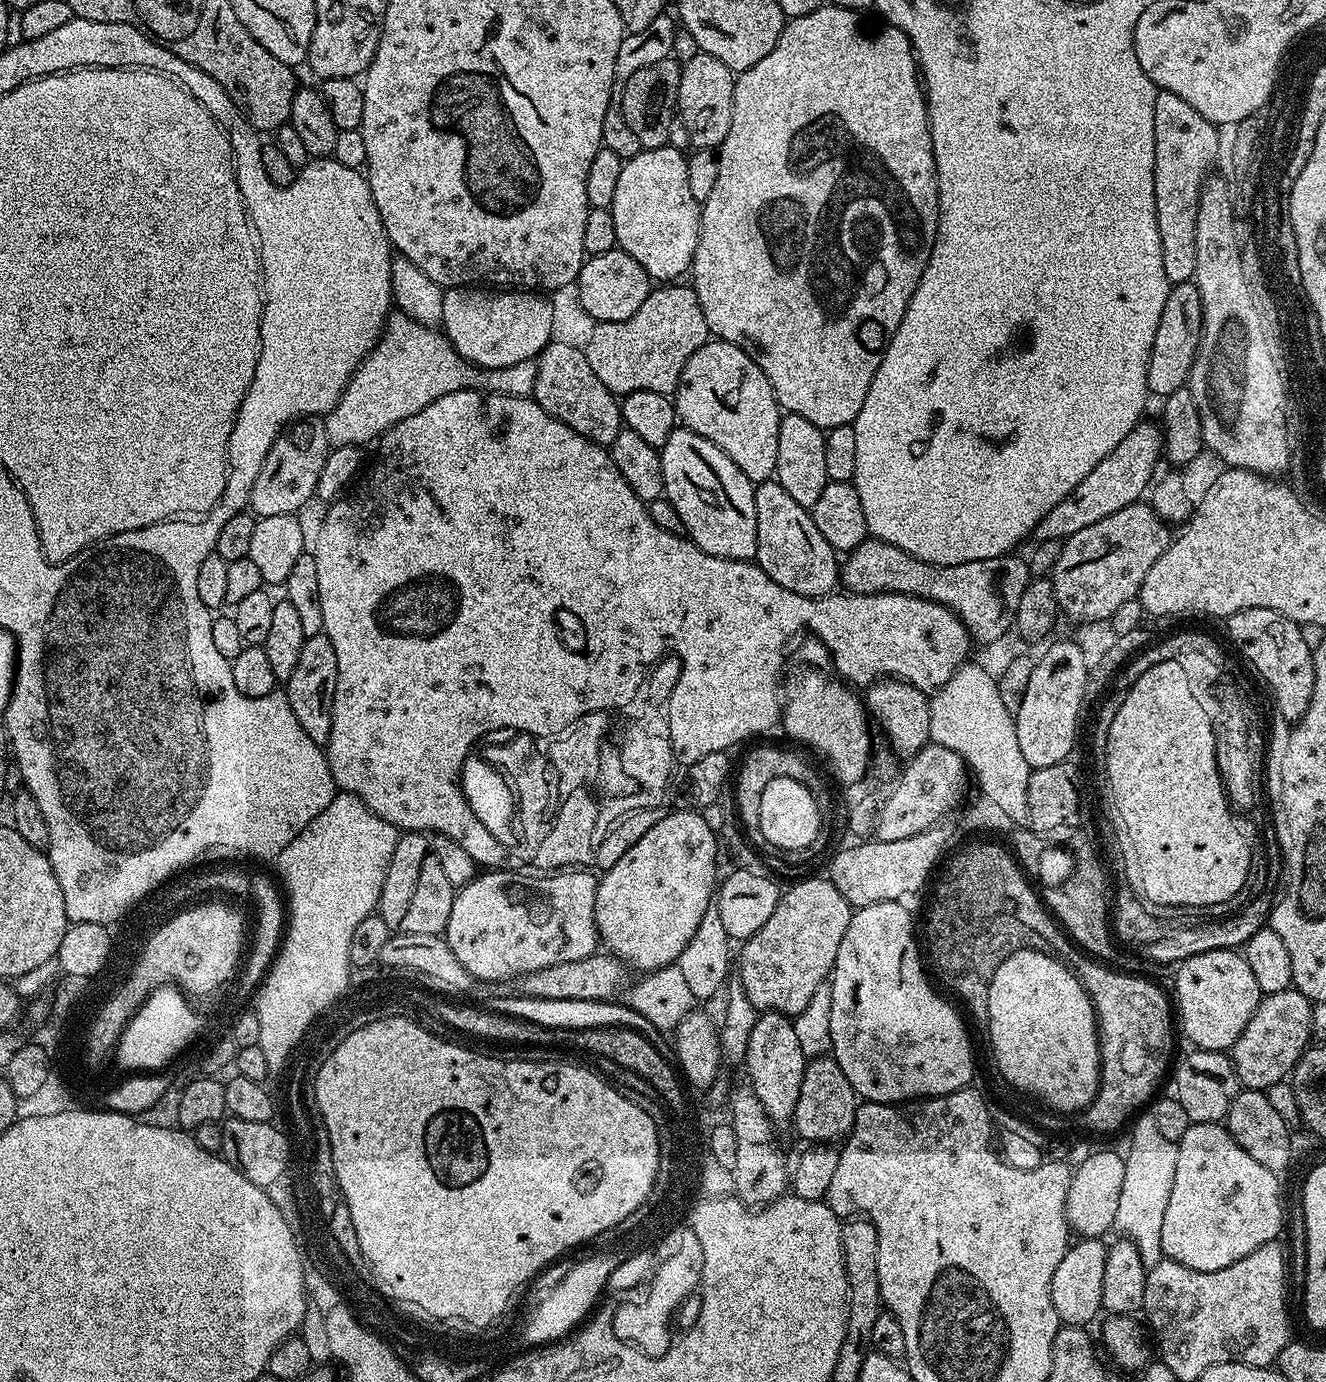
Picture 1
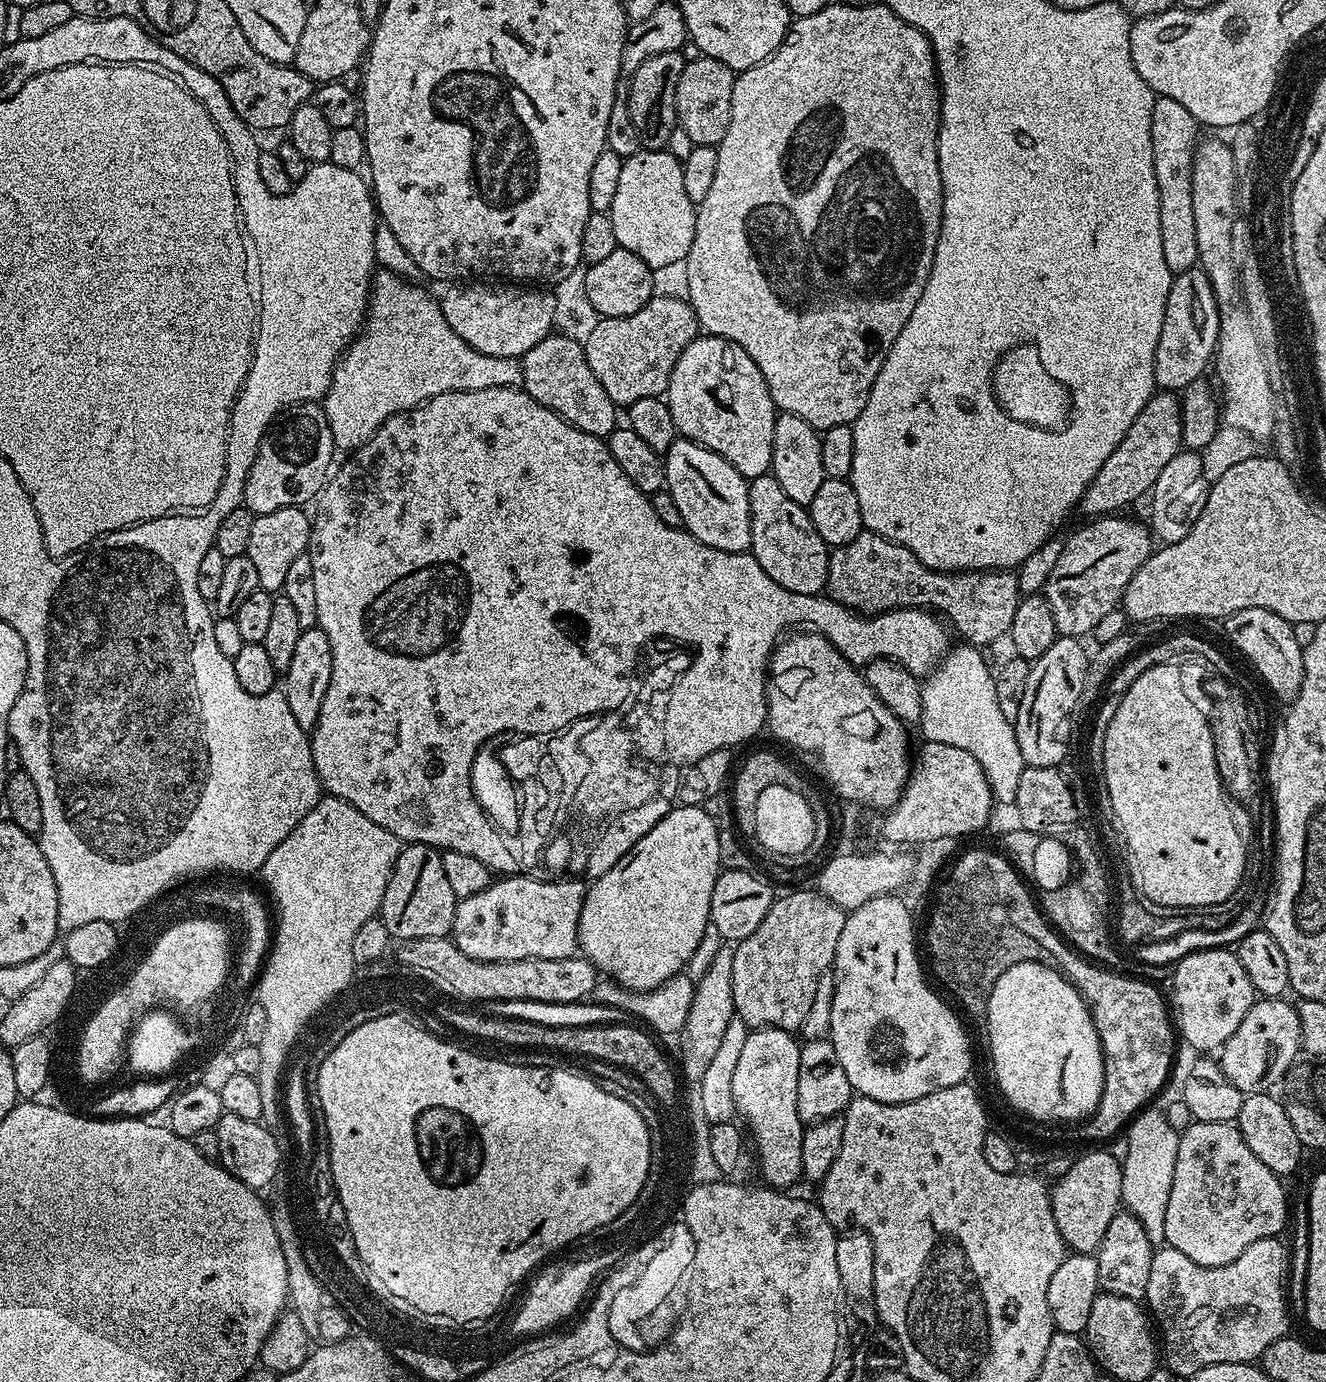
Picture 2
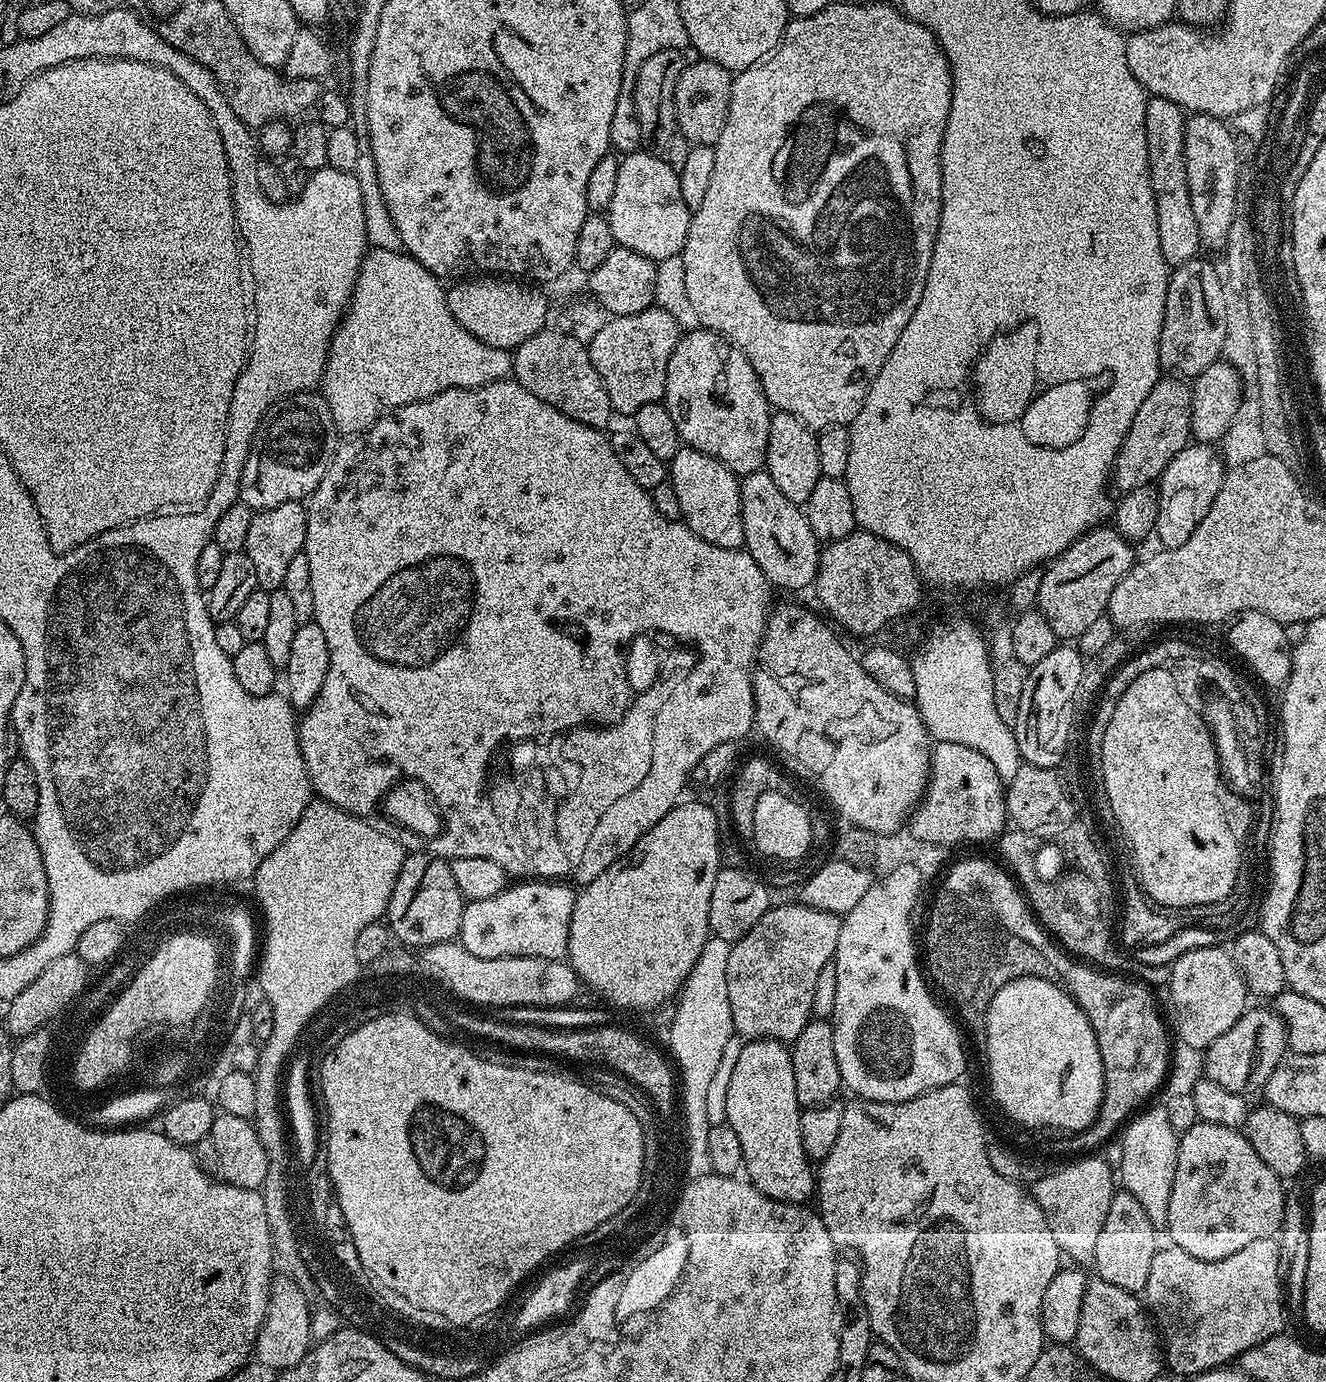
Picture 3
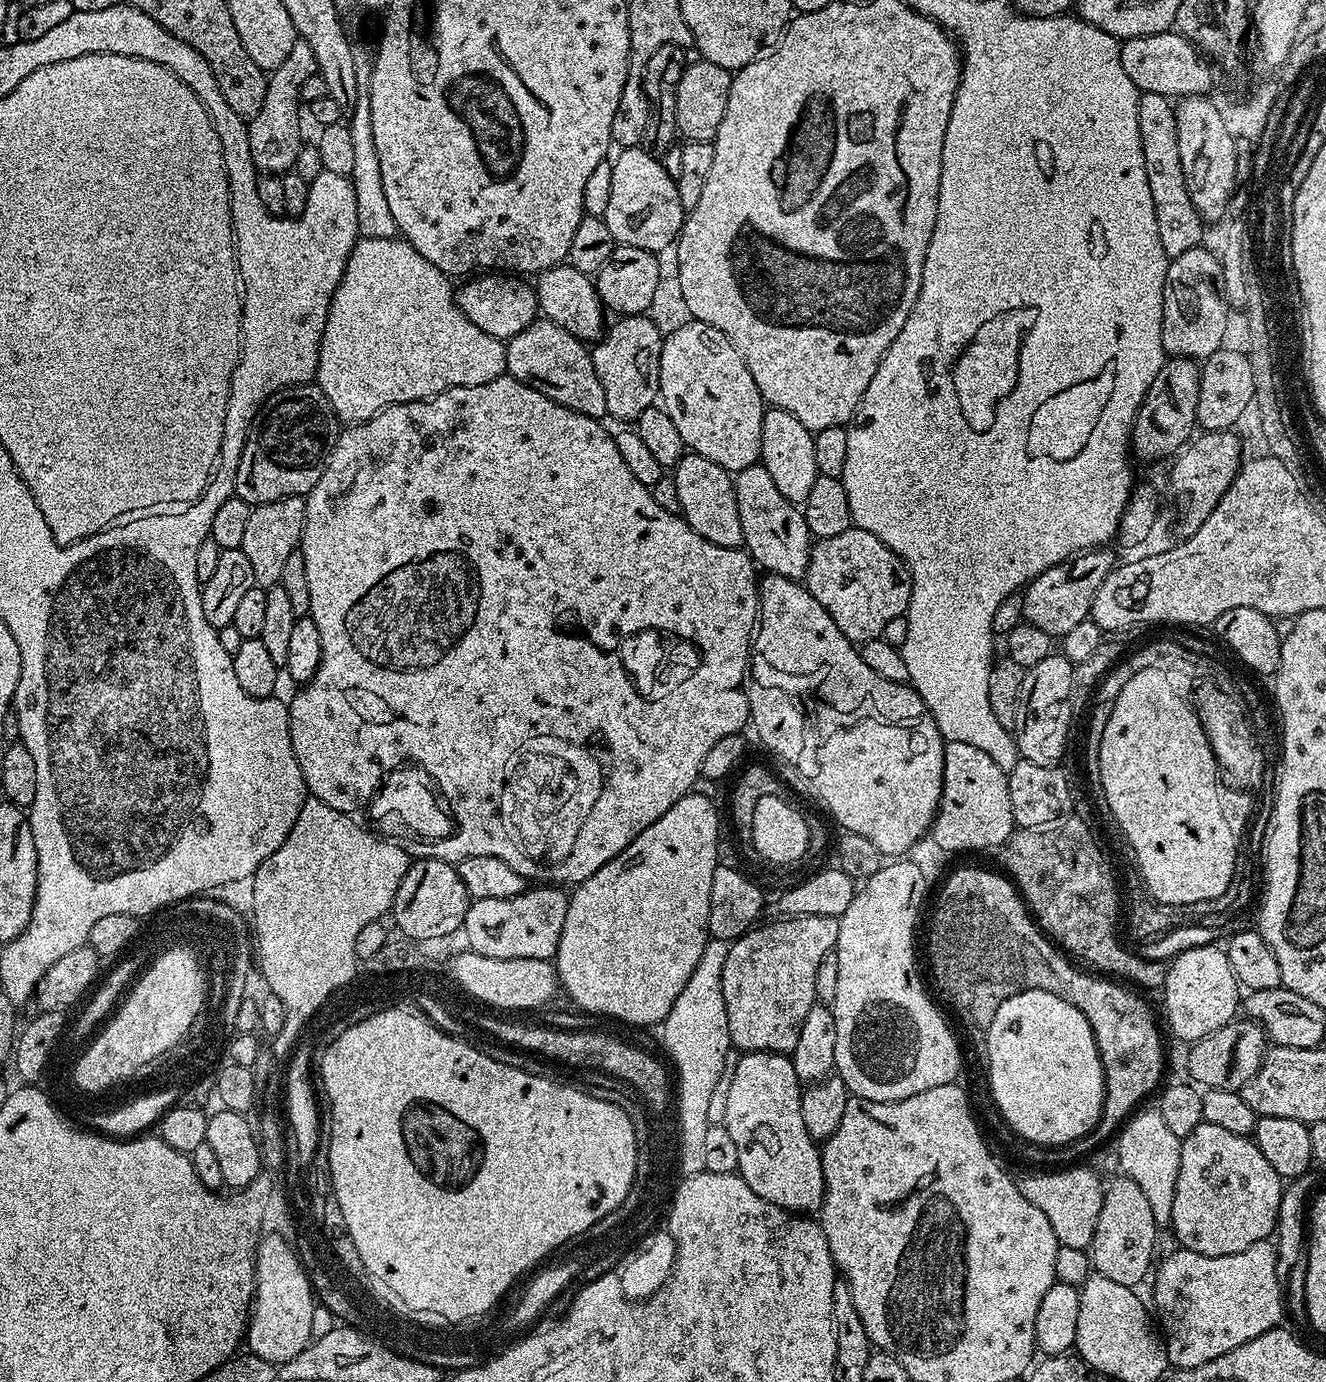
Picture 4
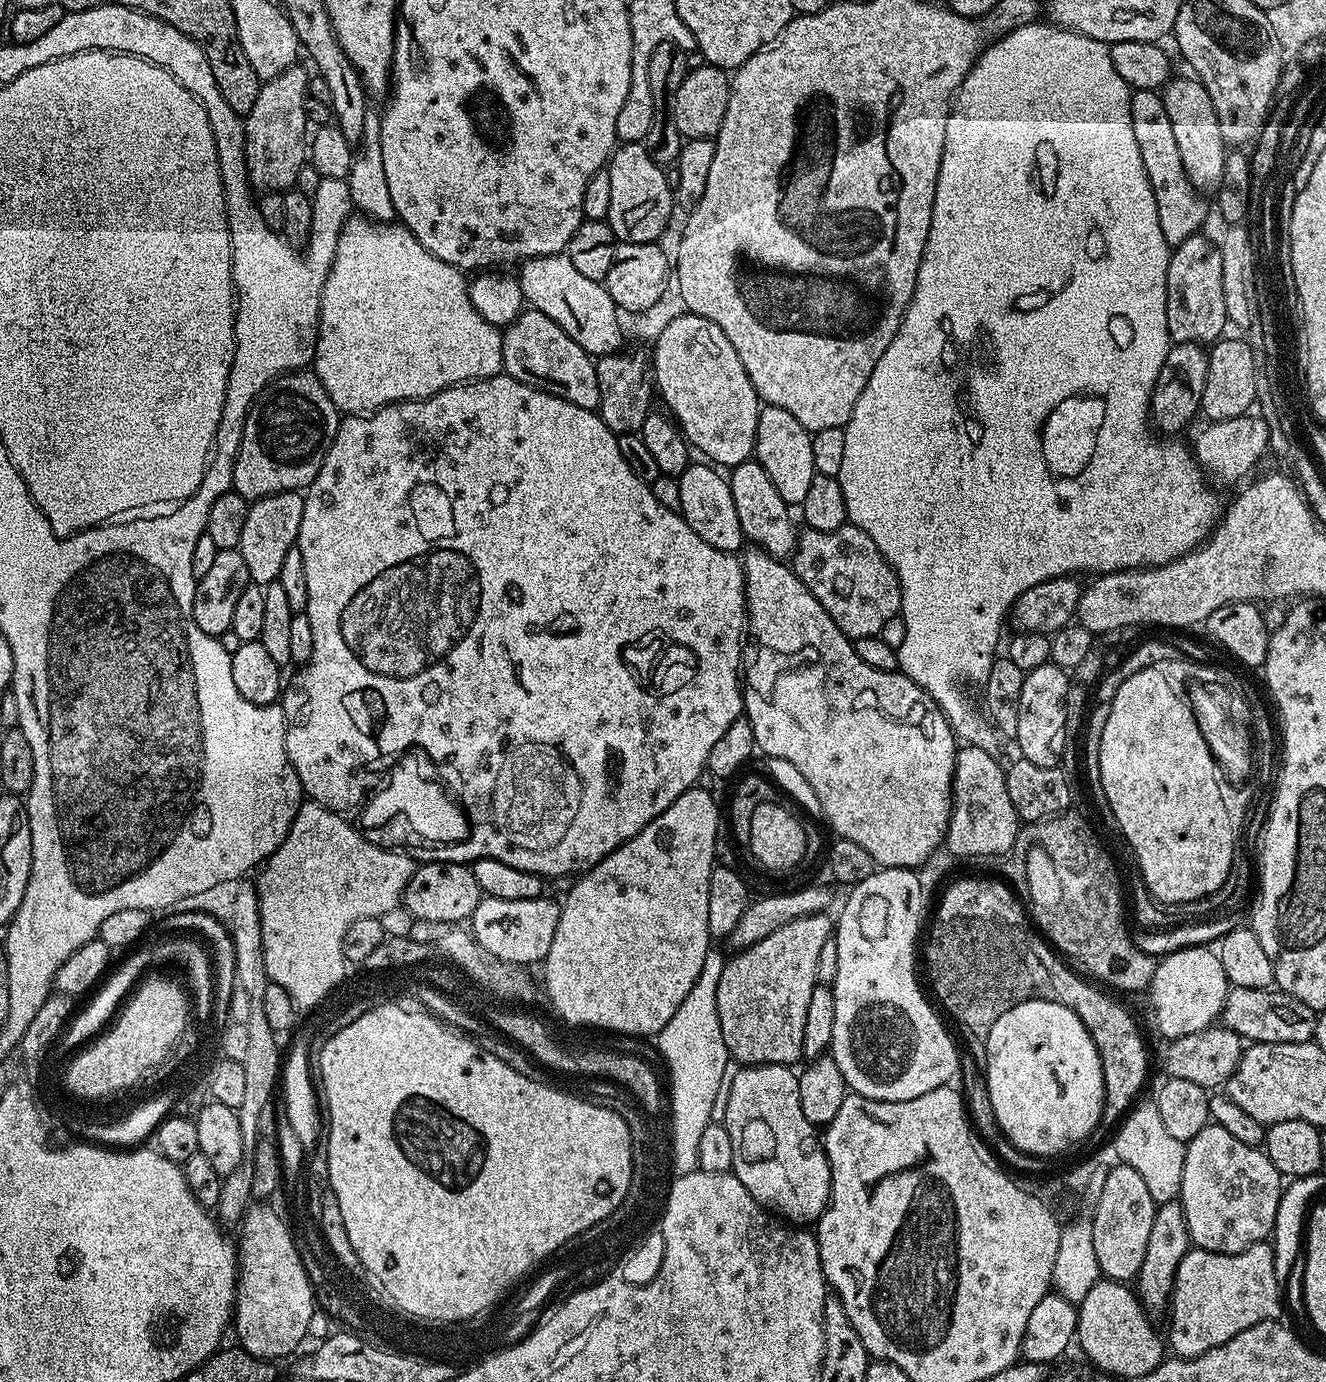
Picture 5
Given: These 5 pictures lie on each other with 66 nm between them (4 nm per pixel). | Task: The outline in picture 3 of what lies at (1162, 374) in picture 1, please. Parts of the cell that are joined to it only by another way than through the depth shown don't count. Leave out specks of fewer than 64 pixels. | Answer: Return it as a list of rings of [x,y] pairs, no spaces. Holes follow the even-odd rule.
[[[1197,258],[1175,265],[1168,277],[1158,354],[1161,369],[1181,378],[1195,378],[1206,366],[1221,359],[1223,353],[1220,351],[1228,336],[1229,297],[1221,269],[1217,265],[1216,268],[1210,261]]]

